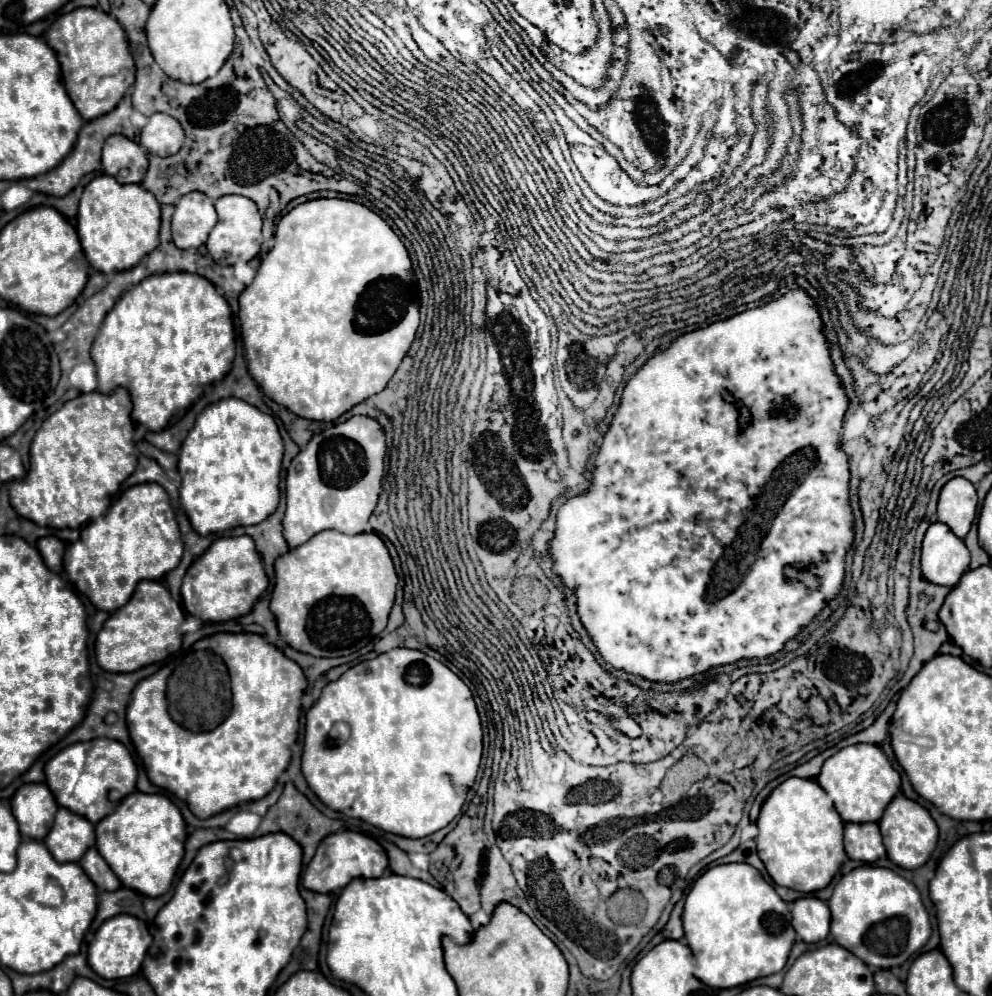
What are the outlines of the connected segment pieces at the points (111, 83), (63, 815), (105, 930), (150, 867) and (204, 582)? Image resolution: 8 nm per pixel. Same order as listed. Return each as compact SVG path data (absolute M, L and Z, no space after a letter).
M76 8L60 16L44 34L48 46L56 52L62 66L64 84L76 110L84 120L94 120L114 110L134 84L134 58L126 34L116 18L96 8Z
M60 808L44 844L58 862L78 862L82 854L94 846L94 824L66 808Z
M118 914L106 920L98 928L94 940L88 946L88 964L102 978L108 978L108 980L128 978L141 969L142 960L145 959L150 944L152 944L152 936L142 920L130 914Z
M132 792L122 804L96 824L96 848L126 888L144 896L168 892L184 856L186 824L180 810L162 794Z
M238 536L218 538L200 558L196 558L183 578L180 593L189 614L205 623L226 622L248 614L266 588L268 578L254 540L250 536Z

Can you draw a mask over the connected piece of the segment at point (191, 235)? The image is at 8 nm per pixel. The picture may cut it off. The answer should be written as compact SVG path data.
M202 192L184 194L176 202L176 212L172 218L172 240L180 250L198 248L206 242L214 224L214 202Z

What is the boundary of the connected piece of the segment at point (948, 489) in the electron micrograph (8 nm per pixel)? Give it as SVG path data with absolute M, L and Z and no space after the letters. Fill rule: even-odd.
M952 478L940 492L938 520L948 524L958 538L964 538L976 518L976 504L974 484L966 478Z

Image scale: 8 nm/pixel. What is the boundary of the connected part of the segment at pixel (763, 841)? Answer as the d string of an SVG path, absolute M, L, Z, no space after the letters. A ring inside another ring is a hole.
M788 778L782 782L764 802L756 824L760 830L756 838L758 856L778 886L804 894L818 892L830 884L846 858L846 854L842 856L844 822L828 794L814 780Z

